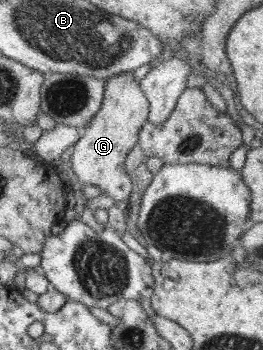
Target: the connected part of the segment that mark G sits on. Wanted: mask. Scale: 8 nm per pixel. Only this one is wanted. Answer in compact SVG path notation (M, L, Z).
M122 72L106 79L101 108L82 130L82 135L71 151L72 169L80 183L99 187L102 195L112 197L116 203L126 201L132 193L132 182L125 169L125 159L138 143L140 130L149 114L149 104L139 83L134 72Z

